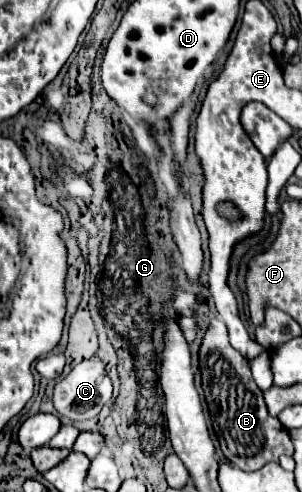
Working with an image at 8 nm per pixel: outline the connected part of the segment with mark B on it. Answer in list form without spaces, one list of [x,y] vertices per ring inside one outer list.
[[[220,319],[210,321],[198,351],[198,359],[204,399],[208,403],[212,427],[224,457],[242,471],[258,471],[266,463],[278,461],[278,457],[284,453],[286,431],[276,417],[268,415],[262,391],[254,385],[250,363],[230,345],[226,325]]]

